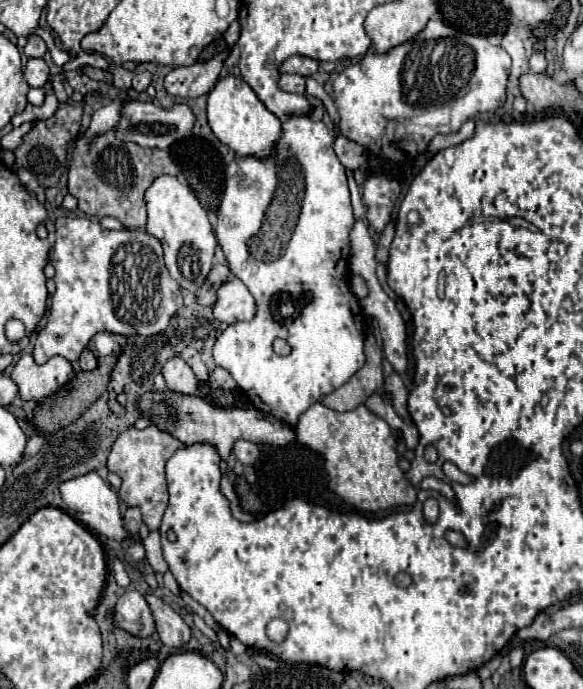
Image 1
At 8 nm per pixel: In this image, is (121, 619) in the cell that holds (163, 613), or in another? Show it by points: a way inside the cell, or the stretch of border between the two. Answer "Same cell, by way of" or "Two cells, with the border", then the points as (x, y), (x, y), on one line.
Two cells, with the border (144, 595), (145, 600), (147, 601), (149, 608), (151, 609), (155, 621), (156, 632)

